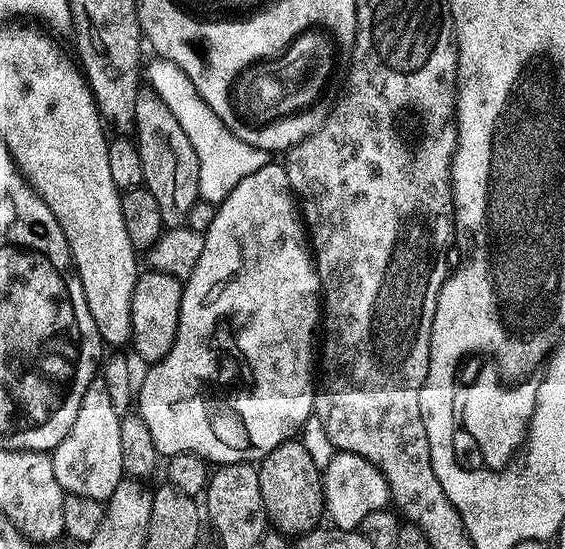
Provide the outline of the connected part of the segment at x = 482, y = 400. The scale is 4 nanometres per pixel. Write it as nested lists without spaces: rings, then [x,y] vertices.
[[[490,366],[480,375],[479,384],[468,391],[464,404],[464,419],[468,419],[468,431],[480,439],[480,447],[484,447],[484,459],[492,465],[507,468],[516,459],[527,438],[519,425],[522,417],[527,417],[532,410],[533,386],[519,382],[519,391],[503,393],[498,390],[494,366]]]

